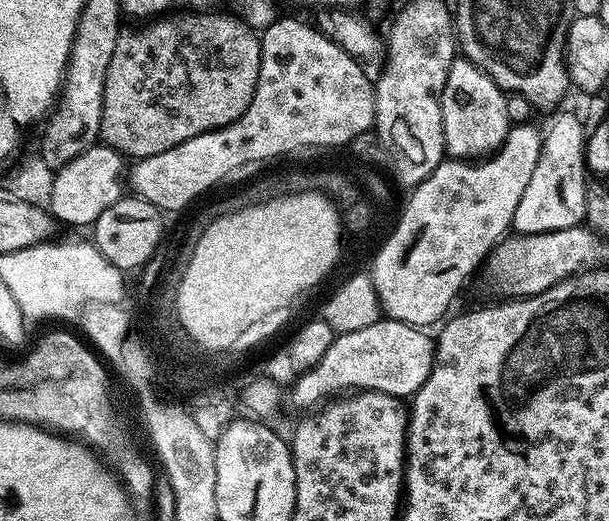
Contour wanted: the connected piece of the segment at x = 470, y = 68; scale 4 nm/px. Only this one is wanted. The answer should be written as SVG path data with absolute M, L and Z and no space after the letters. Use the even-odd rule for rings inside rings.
M459 56L449 68L443 91L439 96L439 103L446 153L455 160L479 158L482 154L494 155L503 145L507 132L513 125L512 119L507 119L508 97L499 89L499 85L477 69L469 59Z

